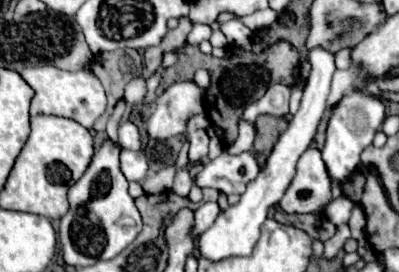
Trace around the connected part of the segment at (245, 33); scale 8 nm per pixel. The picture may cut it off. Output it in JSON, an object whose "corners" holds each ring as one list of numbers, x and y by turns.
{"corners":[[238,19,228,21,228,23,222,23,220,25,220,31,226,35,228,43,238,45,238,47,250,43,250,39,252,39,252,31,246,25,242,25]]}

